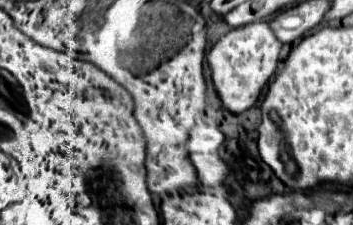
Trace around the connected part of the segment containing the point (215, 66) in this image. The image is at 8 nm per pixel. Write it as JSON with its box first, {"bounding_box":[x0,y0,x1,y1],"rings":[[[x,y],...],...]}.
{"bounding_box":[207,23,281,113],"rings":[[[253,23],[225,33],[207,53],[207,65],[211,69],[211,81],[219,95],[223,109],[231,113],[243,113],[255,105],[261,89],[271,79],[277,67],[281,43],[273,37],[267,23]]]}

